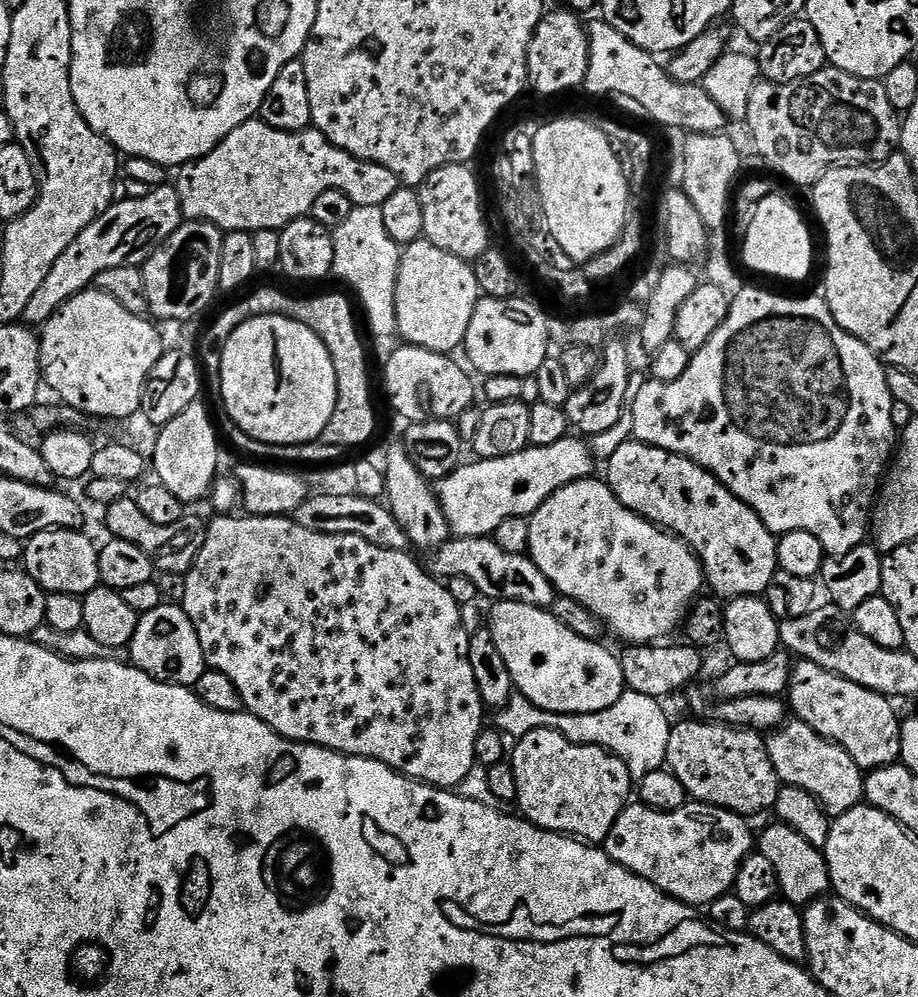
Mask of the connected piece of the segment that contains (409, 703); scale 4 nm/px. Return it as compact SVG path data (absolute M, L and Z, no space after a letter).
M216 514L213 520L207 521L206 542L202 542L202 550L194 562L194 566L183 577L184 580L184 600L182 607L184 613L190 618L194 630L198 630L198 642L202 642L202 654L205 665L211 671L226 674L234 686L238 686L238 694L242 694L242 702L245 709L257 716L262 722L266 722L280 736L288 740L297 740L300 744L317 744L319 748L329 748L331 752L342 752L345 756L365 756L367 760L377 760L388 768L393 768L396 772L401 772L403 776L409 776L411 780L422 784L431 784L434 788L445 790L455 789L470 774L470 770L475 766L474 742L478 739L481 728L485 727L484 712L486 705L480 696L478 682L474 682L474 666L470 666L470 642L469 635L463 629L462 618L460 617L460 604L454 602L454 598L448 592L447 587L437 577L433 576L427 567L424 568L408 552L399 552L393 548L383 548L374 546L374 542L366 542L366 538L361 536L343 536L342 534L318 534L314 530L305 530L303 526L298 526L287 516L250 516L247 514Z

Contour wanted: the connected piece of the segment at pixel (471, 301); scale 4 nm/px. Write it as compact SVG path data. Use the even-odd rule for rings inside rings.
M423 238L415 240L413 244L407 245L400 253L400 269L396 275L396 331L407 343L425 348L431 352L442 352L452 354L463 345L466 338L466 330L470 330L470 318L474 318L474 310L480 305L482 293L478 286L478 278L476 277L476 269L471 263L462 258L458 258L454 254L446 254L446 250L438 250L438 246L434 246L429 240Z

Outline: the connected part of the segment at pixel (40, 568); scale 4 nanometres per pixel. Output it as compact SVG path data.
M47 528L45 532L34 534L24 544L23 571L49 594L57 592L82 598L90 590L101 587L98 570L100 548L84 534L74 528Z

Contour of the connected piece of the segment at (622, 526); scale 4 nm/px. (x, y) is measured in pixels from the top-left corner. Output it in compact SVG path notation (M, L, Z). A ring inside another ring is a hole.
M589 478L587 480L579 480L573 484L567 484L564 488L559 488L550 498L546 498L546 502L542 502L542 506L533 512L528 525L530 526L530 542L528 543L527 555L538 566L538 570L542 570L542 574L546 574L546 578L552 583L553 588L561 596L569 596L578 602L582 602L582 606L590 606L590 610L598 619L606 622L606 628L609 633L613 632L623 643L628 646L638 644L650 644L653 642L663 641L672 631L679 629L683 625L689 611L690 605L701 595L700 591L705 591L706 577L704 569L697 558L696 553L684 543L678 536L672 535L671 532L655 525L651 520L644 519L643 516L636 515L631 512L622 501L612 492L607 483L603 479Z

